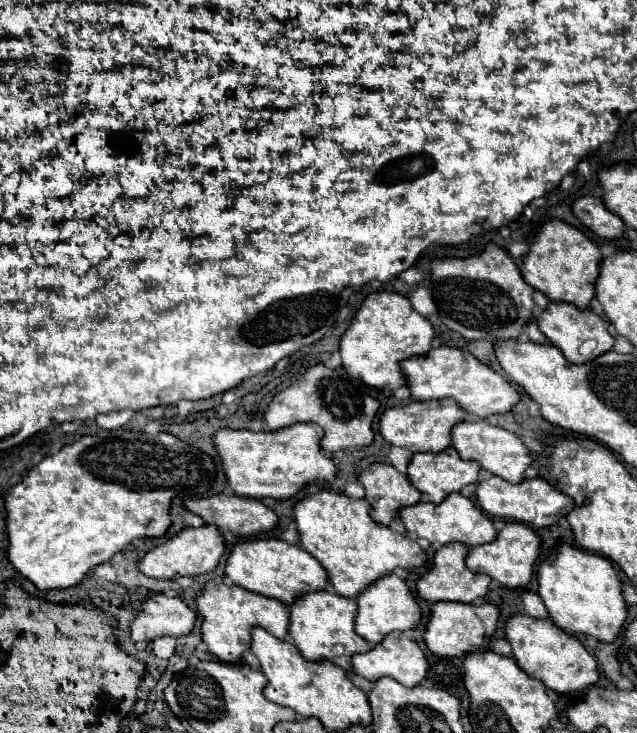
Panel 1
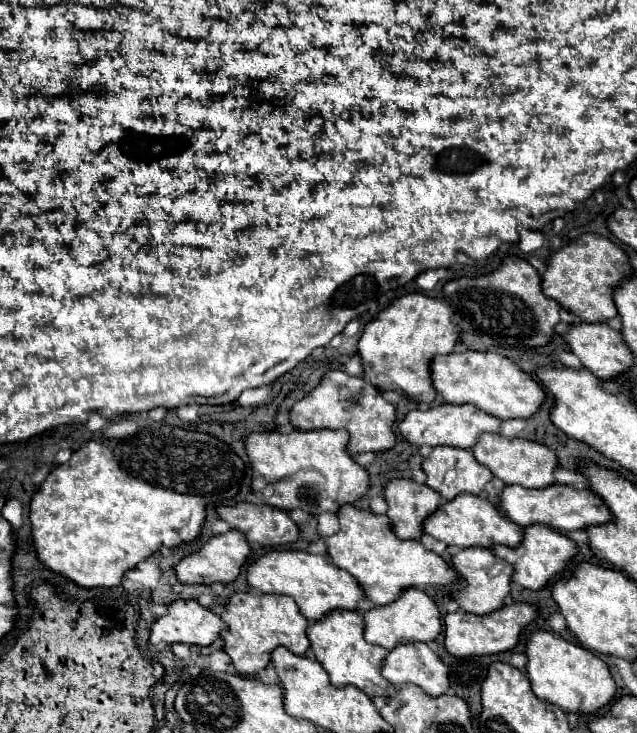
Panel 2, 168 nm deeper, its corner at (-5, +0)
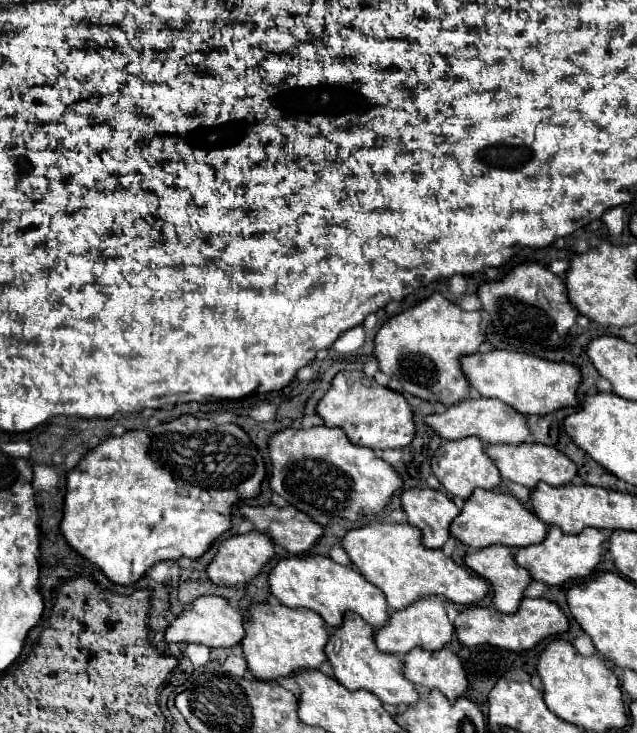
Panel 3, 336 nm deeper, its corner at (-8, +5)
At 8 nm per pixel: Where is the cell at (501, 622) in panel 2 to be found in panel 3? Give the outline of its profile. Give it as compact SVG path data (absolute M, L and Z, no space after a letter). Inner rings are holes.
M522 599L516 613L498 613L492 607L478 607L478 605L464 607L458 613L454 627L458 641L466 647L492 645L492 647L504 647L508 651L526 651L538 645L546 637L564 633L568 629L568 621L566 615L560 611L560 607L548 599Z

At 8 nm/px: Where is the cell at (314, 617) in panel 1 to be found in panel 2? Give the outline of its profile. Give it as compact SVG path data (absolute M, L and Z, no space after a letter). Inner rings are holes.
M333 610L323 620L313 622L307 630L307 636L311 640L311 650L317 662L325 668L333 686L337 688L357 686L367 696L387 696L391 684L381 676L381 668L383 668L387 650L365 642L363 628L365 628L365 622L361 614L351 612L351 610L345 610L345 612Z

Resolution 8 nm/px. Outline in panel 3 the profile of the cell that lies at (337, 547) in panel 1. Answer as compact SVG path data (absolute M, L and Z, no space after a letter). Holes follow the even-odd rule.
M374 521L364 527L346 531L342 547L358 571L386 595L390 609L404 609L412 601L426 595L444 595L446 599L470 605L482 599L488 591L484 579L466 567L454 563L440 549L428 549L420 543L420 531L408 523Z

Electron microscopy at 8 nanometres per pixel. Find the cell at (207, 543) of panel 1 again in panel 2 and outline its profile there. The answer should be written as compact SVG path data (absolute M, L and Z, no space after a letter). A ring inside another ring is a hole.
M231 530L227 534L209 538L201 550L197 550L195 554L185 556L175 566L175 572L177 572L177 576L183 584L213 584L213 582L229 584L229 582L237 580L239 570L247 562L249 556L251 556L251 546L249 546L247 538L241 536L239 530Z

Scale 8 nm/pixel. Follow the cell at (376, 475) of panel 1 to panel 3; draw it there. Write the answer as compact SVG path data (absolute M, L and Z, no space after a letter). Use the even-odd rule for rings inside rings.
M406 489L400 501L408 523L422 531L422 543L430 549L440 549L448 541L448 527L460 509L438 489Z

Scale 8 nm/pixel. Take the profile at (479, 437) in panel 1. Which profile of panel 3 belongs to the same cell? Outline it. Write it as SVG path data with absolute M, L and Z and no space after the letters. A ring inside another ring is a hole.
M542 443L488 445L488 447L484 447L484 451L488 453L488 457L494 459L494 465L500 469L502 479L520 483L528 489L534 489L538 481L544 481L552 487L560 487L560 485L570 483L572 477L576 475L576 465L564 453L560 453L556 447L550 447L550 445L542 445Z

